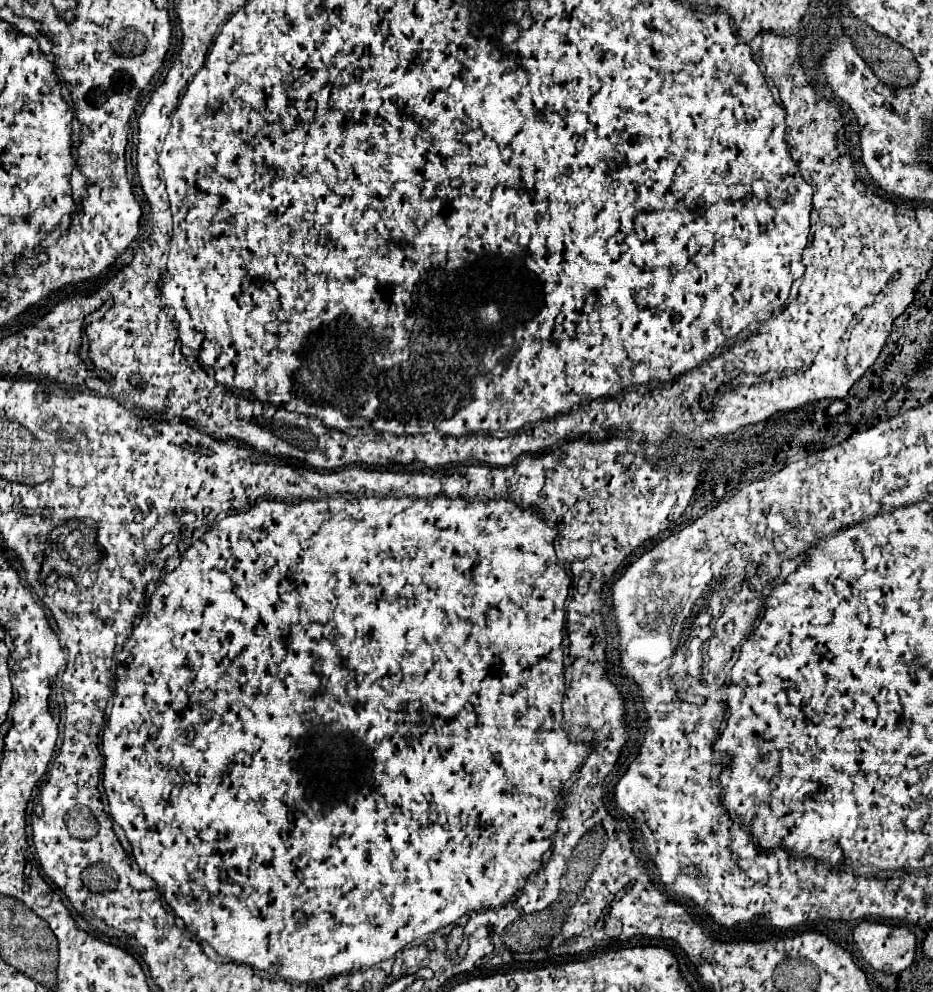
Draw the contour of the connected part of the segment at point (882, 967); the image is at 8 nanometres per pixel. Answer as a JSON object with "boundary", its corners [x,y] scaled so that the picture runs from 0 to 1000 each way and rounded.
{"boundary":[[[922,929],[915,935],[915,950],[924,966],[947,982],[965,982],[980,968],[982,946],[969,933]]]}

